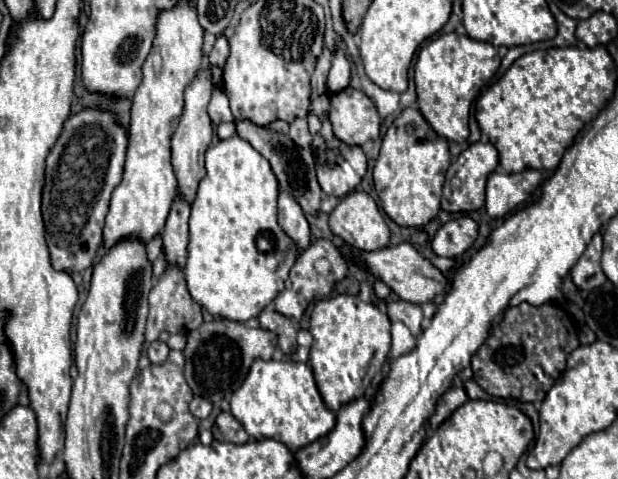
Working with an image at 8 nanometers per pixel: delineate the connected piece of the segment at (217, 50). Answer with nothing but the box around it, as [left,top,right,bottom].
[209,35,229,67]

